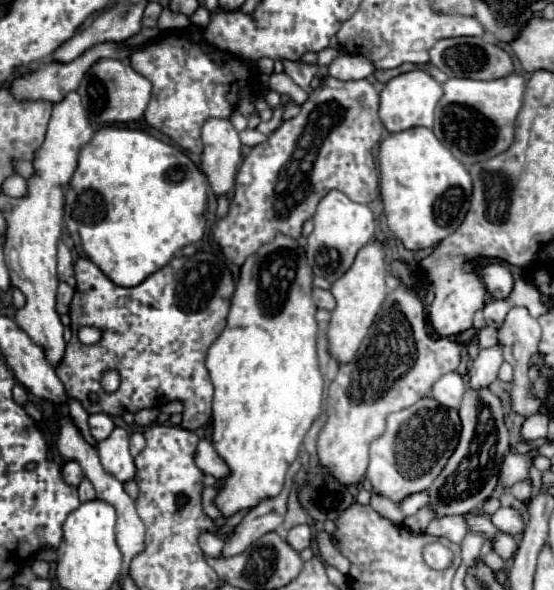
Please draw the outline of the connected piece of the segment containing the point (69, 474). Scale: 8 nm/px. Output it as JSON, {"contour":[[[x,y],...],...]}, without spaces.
{"contour":[[[74,461],[64,463],[62,475],[64,475],[64,481],[66,481],[68,485],[72,485],[72,487],[78,487],[78,485],[80,485],[80,481],[84,479],[84,473],[82,473],[80,465],[78,465],[78,463],[74,463]]]}

